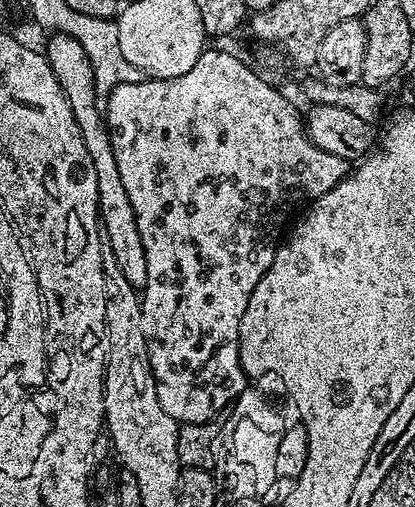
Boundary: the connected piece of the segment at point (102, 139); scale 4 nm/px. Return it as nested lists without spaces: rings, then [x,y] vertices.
[[[59,33],[51,34],[49,37],[51,39],[47,41],[46,47],[44,46],[44,54],[52,67],[52,73],[56,73],[56,81],[60,81],[60,89],[64,89],[64,97],[68,97],[68,105],[72,105],[72,117],[76,117],[76,125],[80,125],[80,135],[84,137],[84,149],[88,149],[88,157],[92,157],[92,169],[96,169],[98,218],[108,254],[116,261],[128,285],[137,289],[145,288],[148,261],[144,257],[140,229],[136,229],[136,215],[132,213],[132,201],[128,201],[128,193],[120,181],[120,173],[116,170],[110,131],[106,128],[104,111],[100,106],[100,95],[98,99],[100,91],[96,86],[93,67],[73,37]]]

